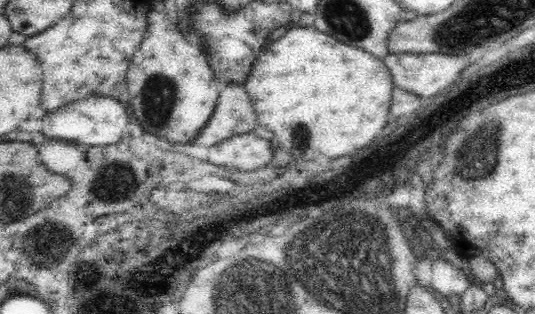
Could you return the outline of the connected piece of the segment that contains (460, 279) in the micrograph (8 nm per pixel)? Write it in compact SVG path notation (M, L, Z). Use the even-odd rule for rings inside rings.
M433 255L431 286L436 292L444 294L446 298L450 298L452 294L460 296L470 285L462 269L440 256Z

